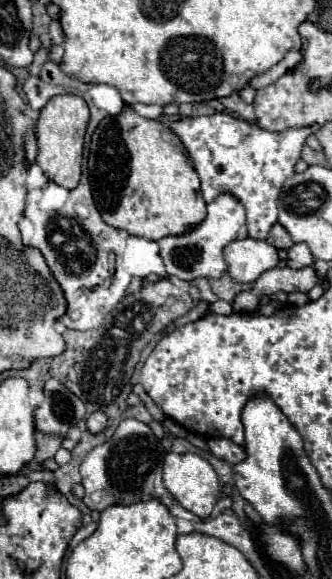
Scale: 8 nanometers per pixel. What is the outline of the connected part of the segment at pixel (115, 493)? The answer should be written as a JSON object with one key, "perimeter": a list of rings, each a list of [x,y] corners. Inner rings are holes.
{"perimeter":[[[123,420],[117,426],[115,434],[105,444],[93,448],[85,456],[85,460],[81,462],[85,506],[101,512],[101,510],[105,510],[107,506],[113,506],[113,504],[133,504],[133,502],[139,502],[139,500],[159,498],[175,518],[183,518],[183,520],[191,520],[191,522],[203,522],[199,516],[181,508],[175,502],[175,498],[169,494],[169,490],[163,486],[163,480],[161,480],[163,456],[165,456],[163,444],[161,444],[161,440],[155,438],[155,434],[151,432],[151,428],[147,424],[143,424],[139,420]],[[93,492],[103,494],[101,502],[91,500]]]}

